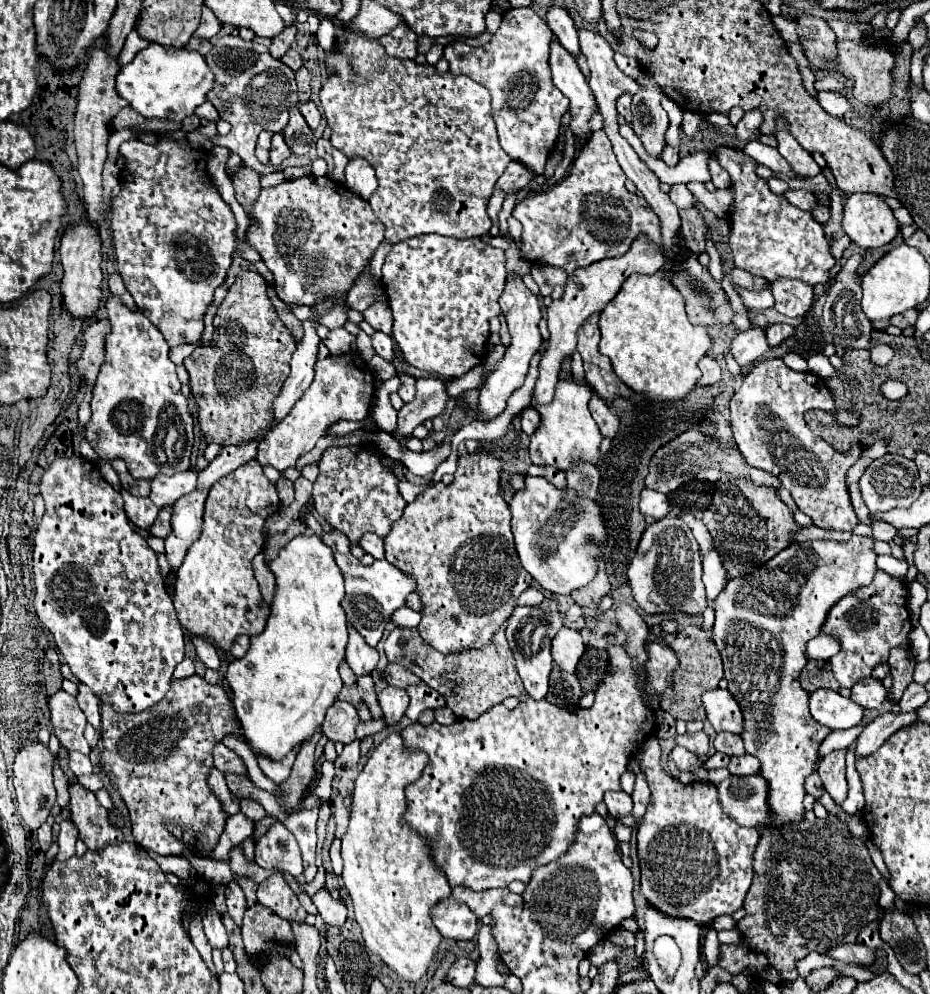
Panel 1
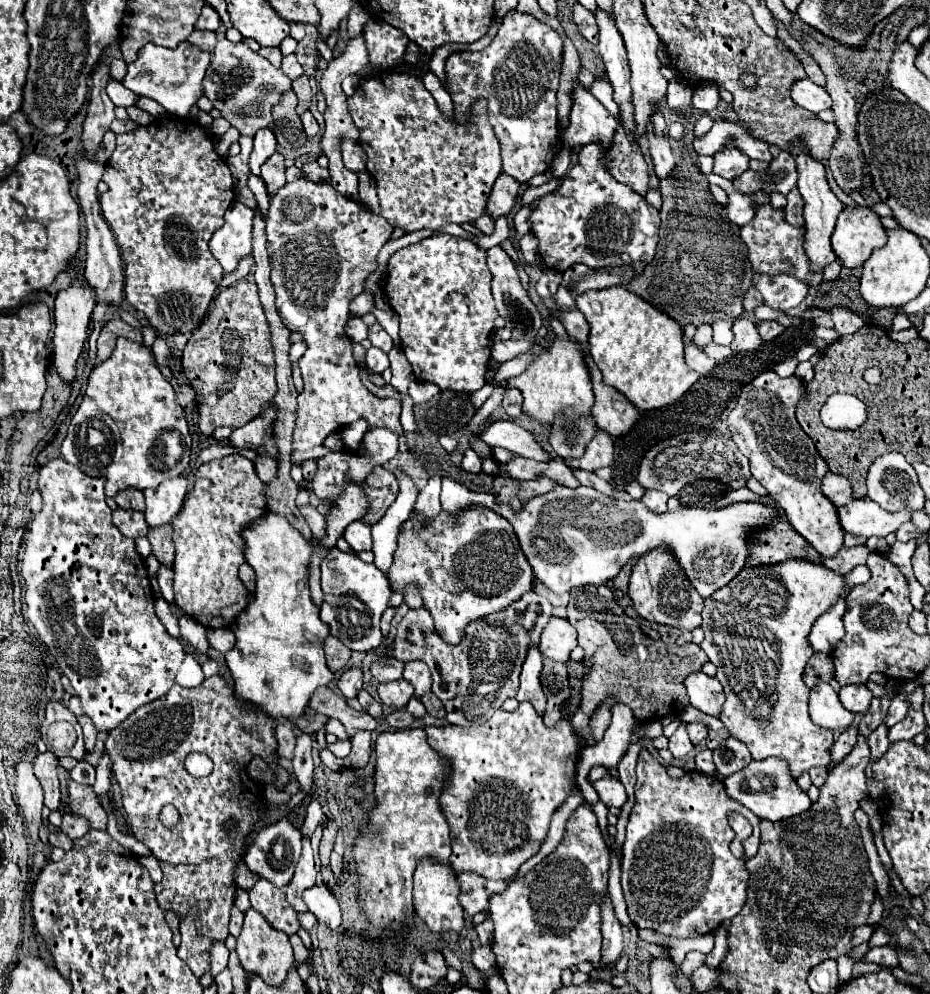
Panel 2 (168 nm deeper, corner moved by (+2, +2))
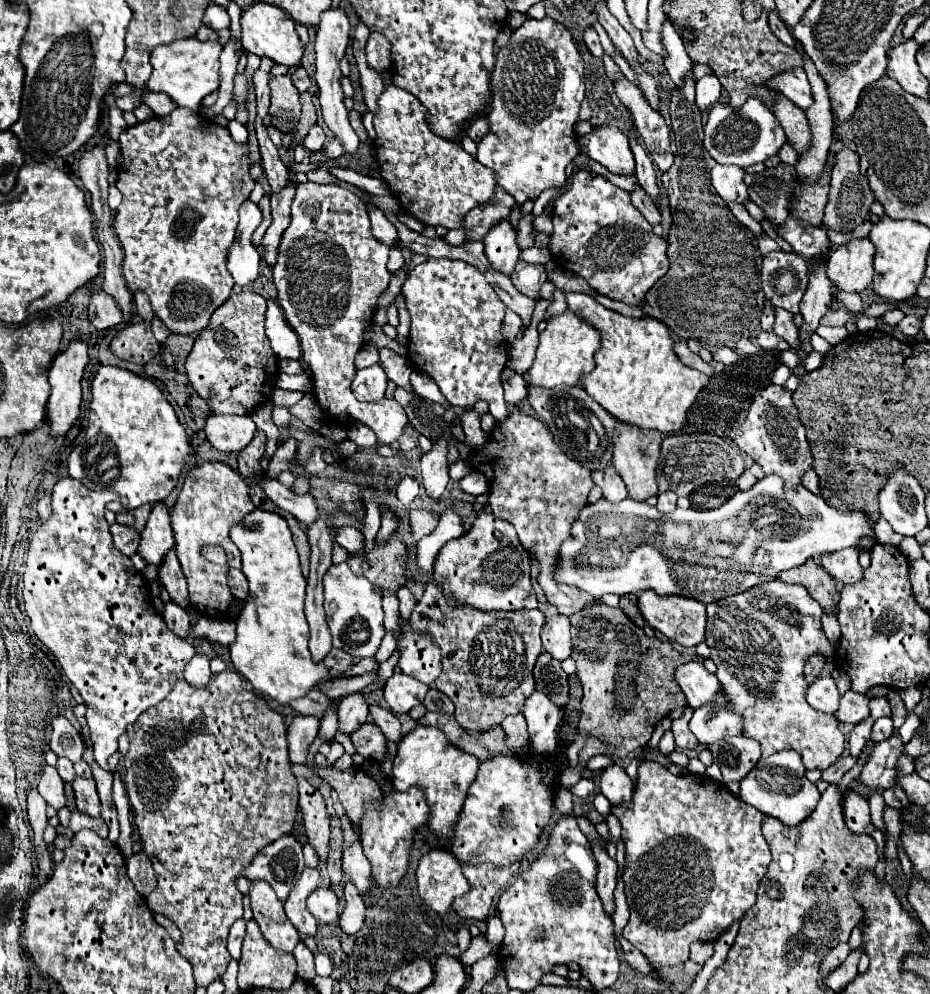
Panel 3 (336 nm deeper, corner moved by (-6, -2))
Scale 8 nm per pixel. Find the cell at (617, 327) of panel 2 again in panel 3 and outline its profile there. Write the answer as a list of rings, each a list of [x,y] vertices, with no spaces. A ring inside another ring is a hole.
[[[565,292],[565,300],[573,312],[601,332],[601,350],[595,356],[597,366],[581,380],[587,394],[623,424],[659,430],[661,434],[681,430],[687,420],[687,410],[703,388],[703,374],[679,362],[669,330],[655,318],[635,320],[607,310],[587,294]]]

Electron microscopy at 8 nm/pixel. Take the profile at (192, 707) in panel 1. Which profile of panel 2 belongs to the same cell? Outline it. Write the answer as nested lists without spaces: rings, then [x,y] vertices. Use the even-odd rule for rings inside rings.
[[[211,676],[205,678],[203,684],[197,688],[183,688],[179,684],[173,684],[163,698],[157,698],[151,704],[141,706],[137,714],[133,714],[115,730],[109,732],[109,738],[105,742],[105,752],[113,762],[113,772],[117,776],[123,796],[123,808],[131,820],[135,838],[141,840],[145,846],[149,846],[153,856],[161,862],[163,880],[155,886],[159,904],[165,910],[175,910],[181,916],[183,940],[177,954],[183,962],[187,962],[187,966],[195,976],[203,976],[209,970],[211,942],[227,938],[229,910],[233,906],[237,890],[233,870],[241,860],[241,856],[245,854],[243,838],[257,824],[259,808],[263,806],[259,788],[247,776],[245,768],[253,756],[261,756],[275,770],[277,788],[283,788],[283,784],[289,782],[291,778],[287,770],[277,766],[273,722],[265,718],[263,712],[237,704],[233,698],[233,688],[221,676]],[[189,752],[207,754],[215,764],[213,772],[205,778],[191,776],[185,768],[185,756]],[[165,804],[173,804],[181,812],[181,822],[173,830],[165,828],[157,818],[159,810]],[[231,818],[237,820],[237,826],[231,832],[225,832],[223,824]]]

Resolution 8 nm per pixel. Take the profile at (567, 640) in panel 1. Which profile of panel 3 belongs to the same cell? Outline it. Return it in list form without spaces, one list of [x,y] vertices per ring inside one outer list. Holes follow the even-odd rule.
[[[557,614],[553,618],[547,618],[547,622],[541,628],[541,642],[543,648],[555,658],[565,660],[571,656],[571,632],[569,632],[569,618],[563,614]]]

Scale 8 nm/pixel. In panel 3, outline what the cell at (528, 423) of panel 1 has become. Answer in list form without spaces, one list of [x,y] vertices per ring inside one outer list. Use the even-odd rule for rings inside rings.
[[[513,374],[511,378],[507,378],[503,382],[503,388],[505,388],[505,402],[509,406],[515,406],[517,402],[525,400],[525,394],[527,394],[527,386],[525,386],[525,380],[521,374]]]

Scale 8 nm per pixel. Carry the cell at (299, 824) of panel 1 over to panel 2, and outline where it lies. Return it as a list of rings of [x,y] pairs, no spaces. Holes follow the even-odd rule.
[[[305,836],[303,838],[303,854],[297,862],[297,868],[295,868],[295,874],[285,890],[285,896],[289,900],[289,904],[297,910],[297,912],[305,912],[307,906],[303,902],[303,892],[311,886],[315,886],[315,878],[317,878],[317,872],[315,872],[315,862],[313,862],[313,850],[311,850],[311,842],[309,838]]]

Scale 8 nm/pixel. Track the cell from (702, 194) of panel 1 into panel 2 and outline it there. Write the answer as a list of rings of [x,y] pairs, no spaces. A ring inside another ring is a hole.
[[[781,152],[769,166],[769,172],[747,172],[747,178],[739,176],[731,180],[735,190],[747,196],[755,194],[757,190],[765,190],[769,194],[777,190],[781,194],[787,194],[791,188],[797,186],[797,162],[795,158],[791,158],[789,152]]]

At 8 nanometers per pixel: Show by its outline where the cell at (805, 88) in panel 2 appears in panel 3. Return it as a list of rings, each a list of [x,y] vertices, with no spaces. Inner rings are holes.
[[[791,68],[791,70],[785,70],[773,78],[769,78],[765,82],[767,88],[771,90],[779,90],[785,98],[789,98],[791,102],[795,102],[799,108],[809,108],[811,106],[811,88],[809,88],[809,82],[807,82],[807,76],[805,76],[805,70],[803,68]]]

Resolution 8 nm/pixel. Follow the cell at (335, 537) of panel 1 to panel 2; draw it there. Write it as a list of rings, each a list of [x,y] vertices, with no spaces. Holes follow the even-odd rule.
[[[313,506],[301,508],[301,514],[305,516],[305,520],[307,520],[307,524],[309,524],[311,532],[313,532],[313,538],[325,540],[325,534],[327,534],[327,530],[325,530],[325,518]]]

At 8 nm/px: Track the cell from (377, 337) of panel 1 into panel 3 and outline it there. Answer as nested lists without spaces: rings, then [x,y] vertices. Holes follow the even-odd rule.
[[[379,364],[363,368],[355,374],[351,390],[359,402],[377,402],[385,396],[387,374],[383,374]]]

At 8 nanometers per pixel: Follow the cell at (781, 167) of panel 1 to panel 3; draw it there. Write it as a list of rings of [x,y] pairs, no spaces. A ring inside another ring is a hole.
[[[749,96],[745,104],[739,108],[721,102],[709,108],[705,124],[705,150],[717,164],[731,164],[745,168],[757,162],[765,162],[769,156],[777,154],[777,150],[785,144],[785,140],[787,138],[775,114],[767,106],[763,106],[763,102],[755,96]]]

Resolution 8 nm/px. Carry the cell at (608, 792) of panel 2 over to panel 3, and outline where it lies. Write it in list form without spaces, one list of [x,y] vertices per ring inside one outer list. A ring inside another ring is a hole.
[[[607,766],[601,774],[599,790],[613,806],[617,806],[617,804],[629,802],[633,798],[635,786],[623,766]]]

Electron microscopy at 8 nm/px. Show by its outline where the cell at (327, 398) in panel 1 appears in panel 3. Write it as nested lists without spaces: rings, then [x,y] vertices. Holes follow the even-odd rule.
[[[297,184],[297,194],[291,206],[291,224],[283,232],[279,244],[279,260],[273,268],[273,280],[277,286],[277,304],[281,306],[287,324],[295,330],[301,342],[303,358],[301,362],[311,370],[315,396],[327,422],[347,424],[349,420],[359,420],[367,424],[375,434],[379,444],[395,444],[407,424],[407,414],[397,400],[379,400],[379,402],[359,402],[351,394],[351,382],[355,378],[355,354],[363,348],[363,334],[371,326],[371,316],[375,312],[379,296],[389,288],[387,272],[389,248],[375,240],[371,234],[371,224],[367,216],[367,204],[351,190],[345,190],[337,184]]]

